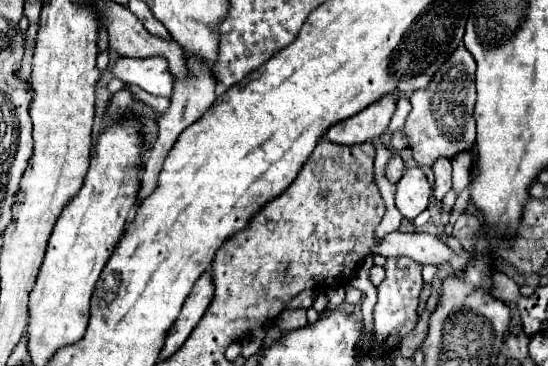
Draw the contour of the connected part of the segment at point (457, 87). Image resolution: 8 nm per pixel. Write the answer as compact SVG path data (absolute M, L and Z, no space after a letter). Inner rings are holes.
M466 47L456 49L444 63L444 69L436 73L432 85L420 93L412 93L412 111L406 119L404 133L408 137L412 157L418 165L434 165L438 157L454 157L460 151L474 147L474 121L472 105L476 101L476 61Z

